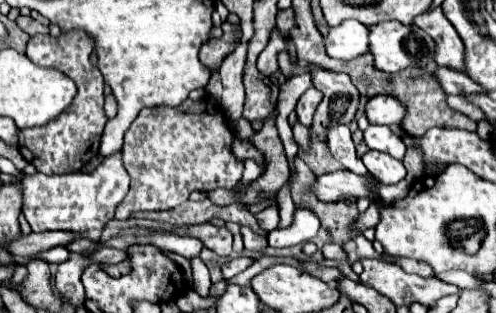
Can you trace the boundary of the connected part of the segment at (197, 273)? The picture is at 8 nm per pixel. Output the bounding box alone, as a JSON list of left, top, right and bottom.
[190,258,210,296]

